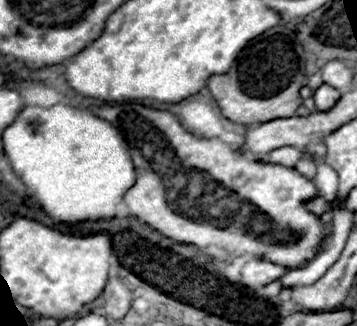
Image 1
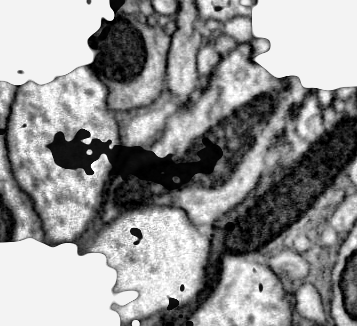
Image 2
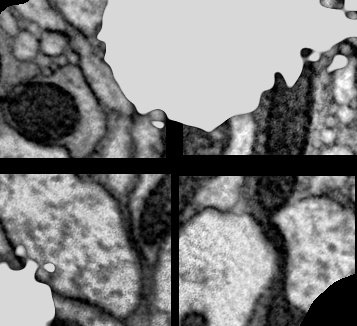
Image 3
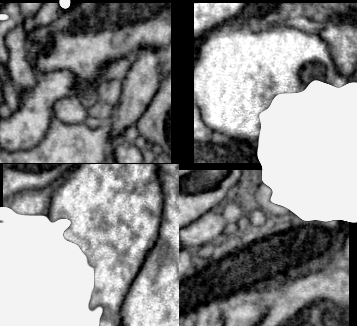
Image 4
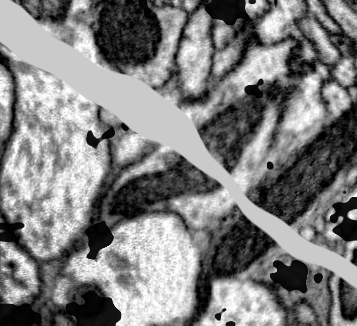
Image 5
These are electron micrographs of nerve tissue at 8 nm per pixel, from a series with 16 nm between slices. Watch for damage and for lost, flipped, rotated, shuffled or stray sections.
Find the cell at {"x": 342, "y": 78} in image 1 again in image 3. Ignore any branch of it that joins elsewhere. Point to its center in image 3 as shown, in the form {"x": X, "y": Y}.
{"x": 26, "y": 47}

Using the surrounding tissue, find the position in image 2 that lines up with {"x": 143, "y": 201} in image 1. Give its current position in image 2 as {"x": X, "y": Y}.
{"x": 203, "y": 209}

